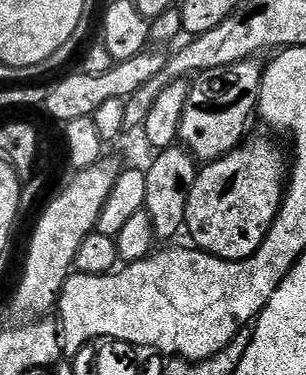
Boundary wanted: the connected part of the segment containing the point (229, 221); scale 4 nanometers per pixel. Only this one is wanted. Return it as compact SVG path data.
M245 137L240 145L234 147L224 158L207 163L197 173L194 188L190 188L190 200L186 204L186 234L193 238L195 245L206 254L225 258L227 262L241 262L254 256L266 240L270 228L280 211L286 197L286 183L290 177L290 158L272 138Z

